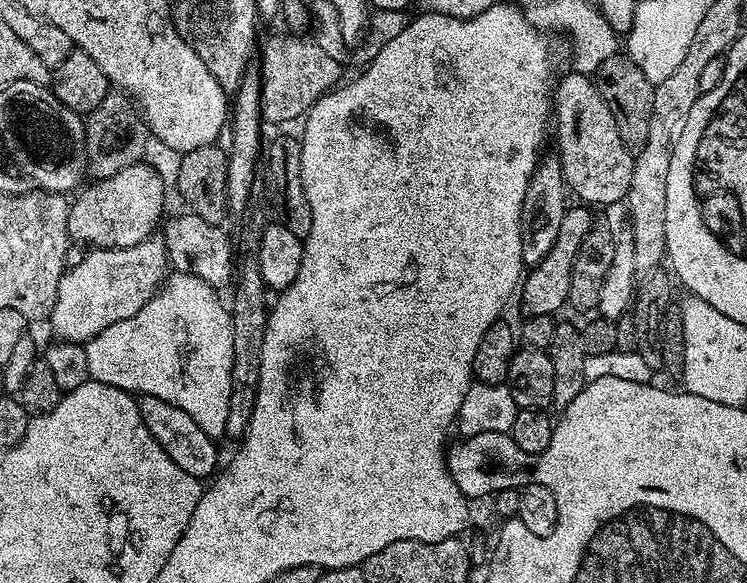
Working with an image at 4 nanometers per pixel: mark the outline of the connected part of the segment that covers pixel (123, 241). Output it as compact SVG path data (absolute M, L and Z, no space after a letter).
M146 162L120 168L113 176L97 179L86 188L75 197L76 201L71 201L68 213L68 235L77 245L129 248L149 239L155 233L152 231L155 230L156 223L157 228L161 223L160 215L164 212L164 180L155 167L146 170Z

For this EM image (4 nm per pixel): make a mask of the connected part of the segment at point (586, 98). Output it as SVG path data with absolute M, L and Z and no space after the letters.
M569 71L569 76L557 79L554 91L550 96L550 108L554 113L554 128L556 124L556 144L560 147L558 157L561 164L561 174L567 191L577 196L577 201L588 206L596 204L616 204L627 201L630 190L630 178L634 174L634 153L626 150L622 138L618 138L618 126L614 126L614 114L610 114L610 106L598 94L591 75Z

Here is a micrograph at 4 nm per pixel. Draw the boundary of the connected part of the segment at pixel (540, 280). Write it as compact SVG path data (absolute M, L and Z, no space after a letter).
M576 206L580 208L565 207L562 224L558 229L558 238L550 252L536 265L527 269L522 283L518 288L518 300L520 296L520 308L525 317L536 315L550 315L555 317L560 307L568 304L568 291L570 290L570 274L574 270L574 254L578 254L578 246L582 246L582 238L594 226L592 220L593 209L588 206Z

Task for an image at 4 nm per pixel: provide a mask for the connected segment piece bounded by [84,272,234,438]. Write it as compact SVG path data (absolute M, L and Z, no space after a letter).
M176 272L169 275L165 279L160 291L150 298L150 302L146 302L146 306L142 306L142 310L138 310L138 314L134 314L132 318L126 318L126 322L114 322L114 326L106 326L106 330L102 330L102 334L98 334L84 344L86 362L90 362L91 379L103 384L109 384L115 388L121 388L124 392L162 398L162 402L170 402L174 406L186 410L186 414L190 414L190 418L194 418L194 422L198 422L198 426L202 426L202 430L206 430L206 434L210 434L213 438L223 437L224 427L226 426L226 414L230 410L231 362L234 360L234 330L231 326L232 313L226 307L225 301L224 304L220 301L220 296L221 293L217 289L211 288L198 276L192 276L188 272Z

